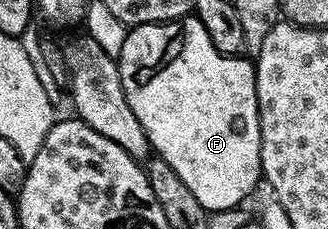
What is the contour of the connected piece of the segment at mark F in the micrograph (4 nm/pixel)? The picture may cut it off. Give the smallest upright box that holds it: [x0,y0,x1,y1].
[116,16,262,212]

